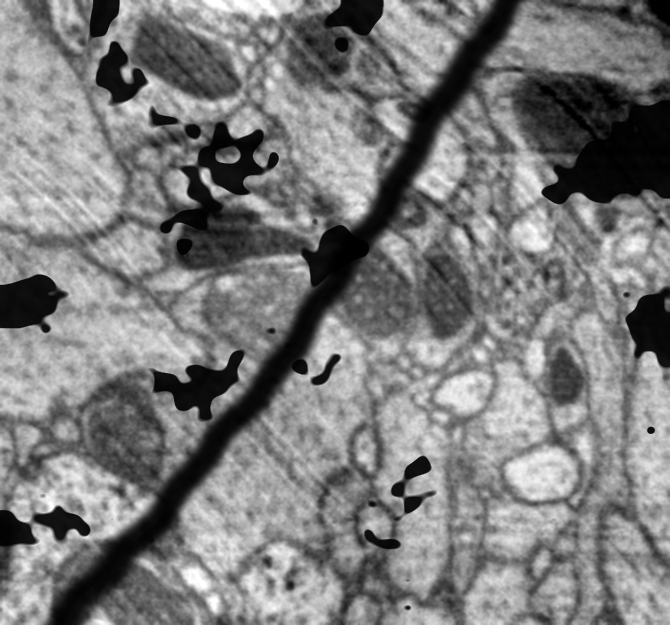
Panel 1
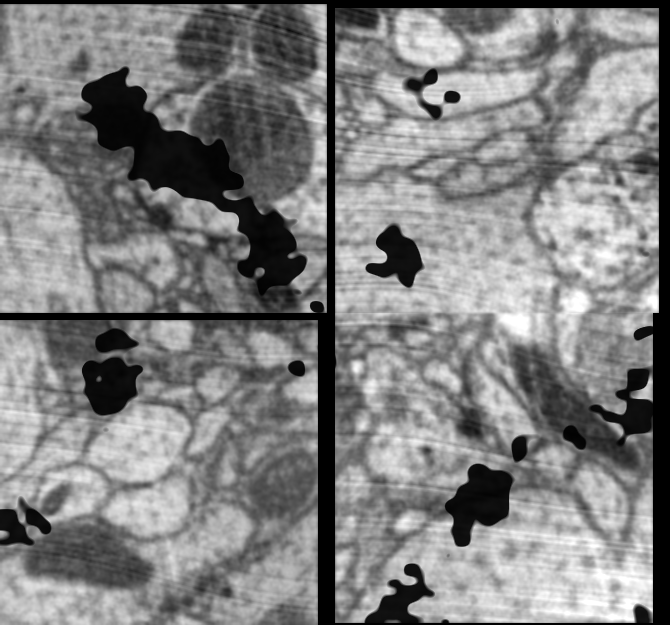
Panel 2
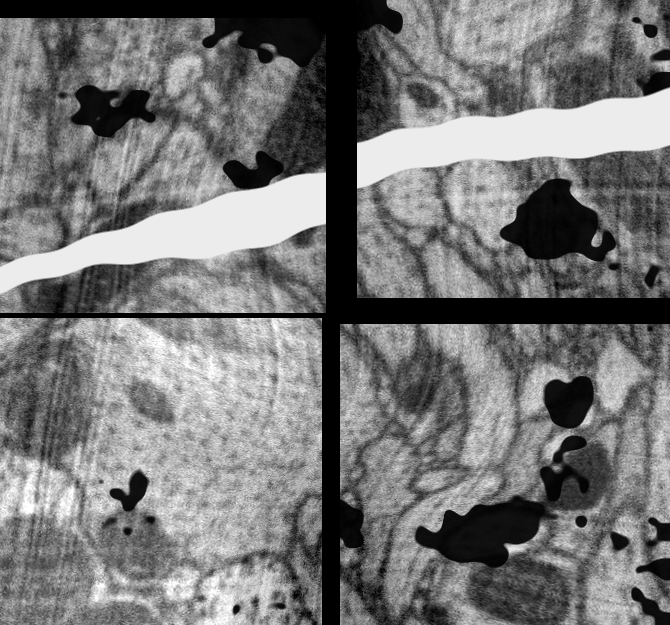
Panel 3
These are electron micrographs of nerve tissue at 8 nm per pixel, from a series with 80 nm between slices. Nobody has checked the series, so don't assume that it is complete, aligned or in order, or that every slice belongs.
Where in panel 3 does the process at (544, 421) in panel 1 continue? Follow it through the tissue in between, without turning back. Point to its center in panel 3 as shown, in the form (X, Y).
(523, 471)

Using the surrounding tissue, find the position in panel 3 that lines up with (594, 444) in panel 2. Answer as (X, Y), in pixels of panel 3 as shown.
(98, 279)

